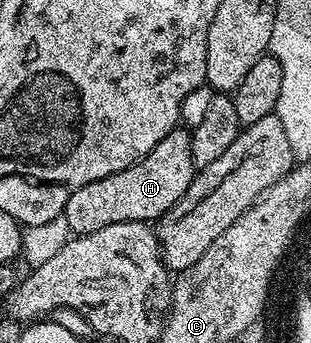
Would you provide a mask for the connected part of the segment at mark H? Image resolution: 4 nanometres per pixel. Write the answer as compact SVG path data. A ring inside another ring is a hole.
M175 129L152 149L140 161L128 165L128 169L120 169L120 173L112 173L112 177L100 177L100 181L92 181L84 185L84 189L76 189L72 197L68 197L64 216L74 235L87 235L104 229L104 225L120 225L121 223L150 223L157 221L192 185L196 168L192 161L192 141L190 131Z

